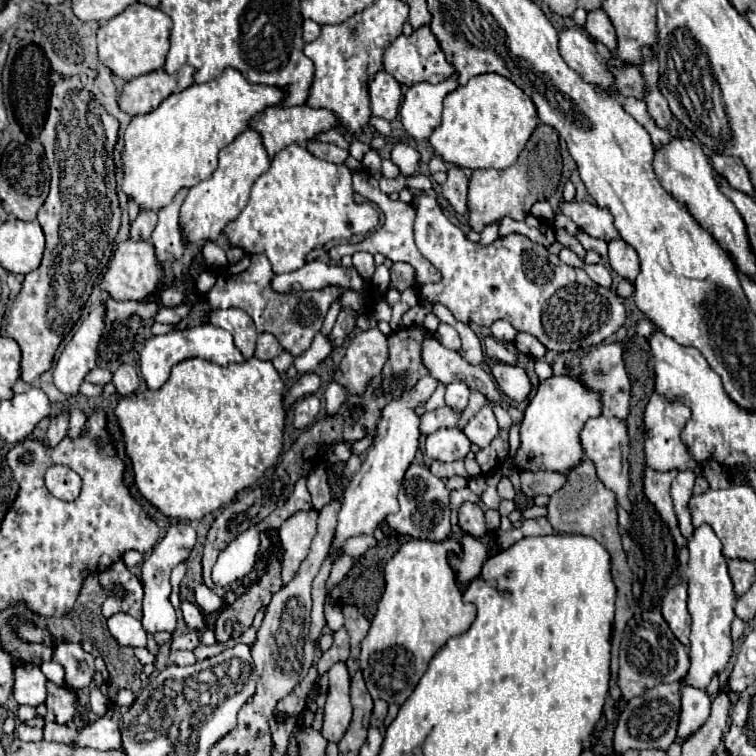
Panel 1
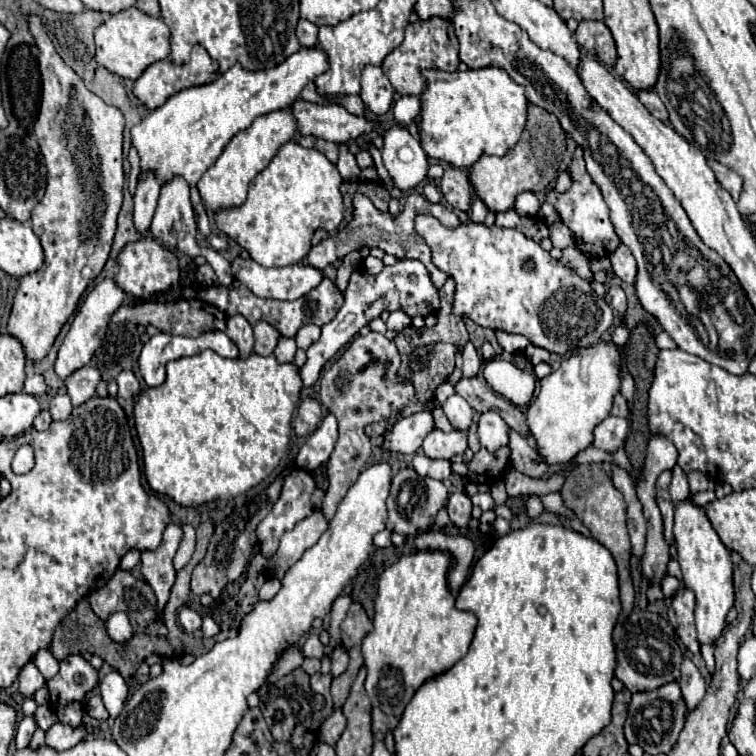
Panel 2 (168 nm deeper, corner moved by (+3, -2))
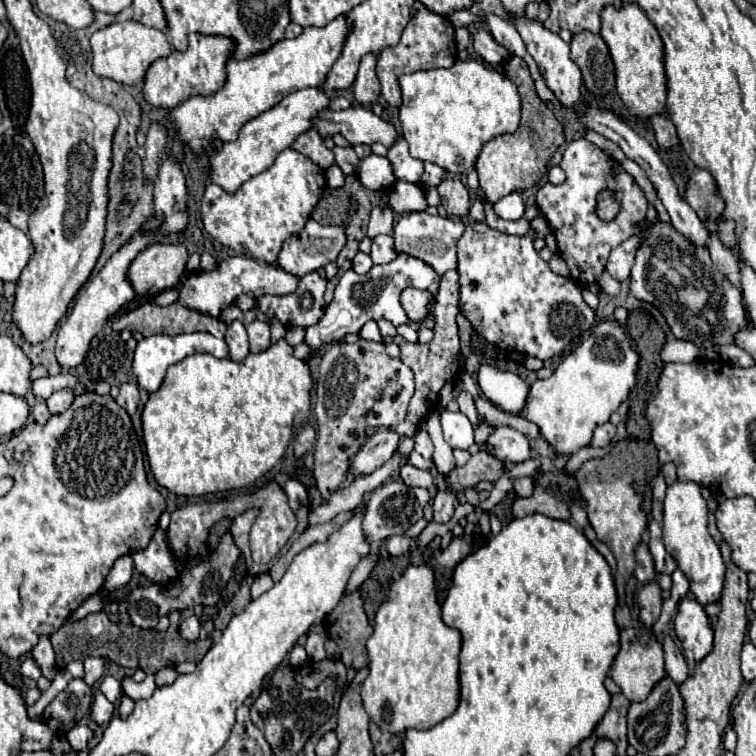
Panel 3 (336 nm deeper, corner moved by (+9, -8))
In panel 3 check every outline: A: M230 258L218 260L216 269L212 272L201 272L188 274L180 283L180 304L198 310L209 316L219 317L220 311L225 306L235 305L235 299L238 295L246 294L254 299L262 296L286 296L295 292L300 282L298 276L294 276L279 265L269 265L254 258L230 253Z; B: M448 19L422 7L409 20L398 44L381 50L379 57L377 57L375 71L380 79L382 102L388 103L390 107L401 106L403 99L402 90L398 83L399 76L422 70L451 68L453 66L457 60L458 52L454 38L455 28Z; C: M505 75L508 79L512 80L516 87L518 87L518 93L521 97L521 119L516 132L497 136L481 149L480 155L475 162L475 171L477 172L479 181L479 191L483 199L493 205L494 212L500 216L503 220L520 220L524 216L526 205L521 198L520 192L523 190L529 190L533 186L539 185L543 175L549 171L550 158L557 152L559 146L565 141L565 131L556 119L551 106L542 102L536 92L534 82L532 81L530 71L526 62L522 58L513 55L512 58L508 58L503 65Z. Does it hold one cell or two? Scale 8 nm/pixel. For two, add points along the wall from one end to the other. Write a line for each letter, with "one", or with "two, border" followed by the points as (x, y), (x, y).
A: one
B: one
C: two, border (519, 192), (517, 190), (511, 191), (492, 204)

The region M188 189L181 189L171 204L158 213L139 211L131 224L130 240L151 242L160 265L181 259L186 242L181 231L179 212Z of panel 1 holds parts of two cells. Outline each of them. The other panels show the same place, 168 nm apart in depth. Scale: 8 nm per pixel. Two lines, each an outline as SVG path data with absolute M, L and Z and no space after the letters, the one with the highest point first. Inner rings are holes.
M181 189L171 204L158 212L156 228L151 235L151 244L160 265L181 259L186 242L181 231L179 212L188 189Z
M139 211L139 215L130 226L130 240L135 242L151 241L151 235L153 235L157 221L158 213L152 211Z

